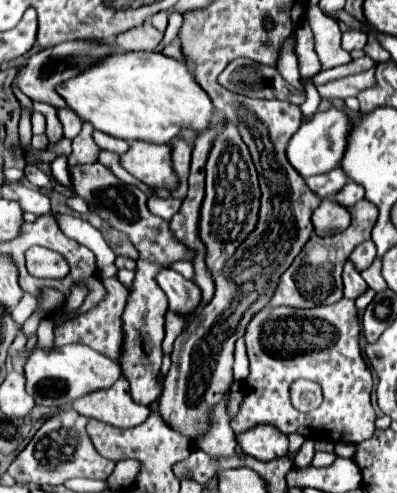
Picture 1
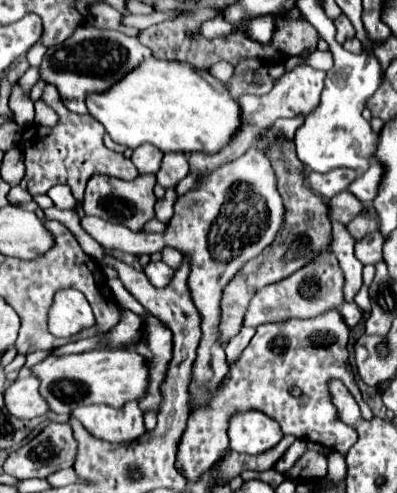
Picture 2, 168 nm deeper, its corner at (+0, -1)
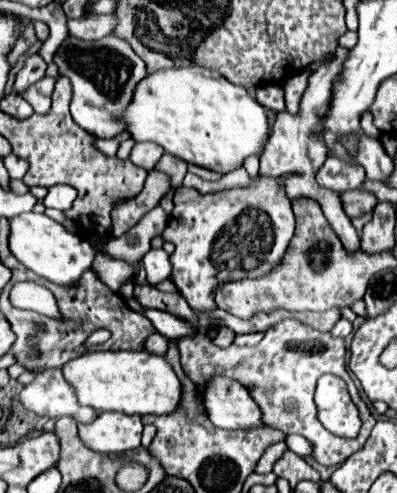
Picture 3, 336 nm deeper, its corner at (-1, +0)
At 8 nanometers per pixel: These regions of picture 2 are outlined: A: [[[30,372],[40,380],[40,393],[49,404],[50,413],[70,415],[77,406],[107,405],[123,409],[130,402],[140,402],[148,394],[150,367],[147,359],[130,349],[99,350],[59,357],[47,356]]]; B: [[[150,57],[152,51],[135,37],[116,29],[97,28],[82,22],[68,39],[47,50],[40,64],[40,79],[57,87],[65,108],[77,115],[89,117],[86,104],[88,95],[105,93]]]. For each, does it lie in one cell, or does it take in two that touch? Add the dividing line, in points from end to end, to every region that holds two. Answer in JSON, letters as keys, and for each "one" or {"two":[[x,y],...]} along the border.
{"A":"one","B":"one"}

